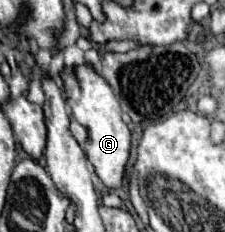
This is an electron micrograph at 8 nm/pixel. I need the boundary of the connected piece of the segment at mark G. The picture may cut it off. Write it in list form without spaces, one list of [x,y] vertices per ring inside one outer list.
[[[91,64],[65,66],[61,72],[61,78],[63,78],[63,94],[67,104],[71,106],[73,118],[87,128],[87,140],[83,150],[89,162],[93,164],[99,180],[107,188],[121,188],[123,172],[125,172],[125,164],[127,164],[129,148],[131,148],[131,132],[121,118],[119,100],[115,98],[107,80]]]

